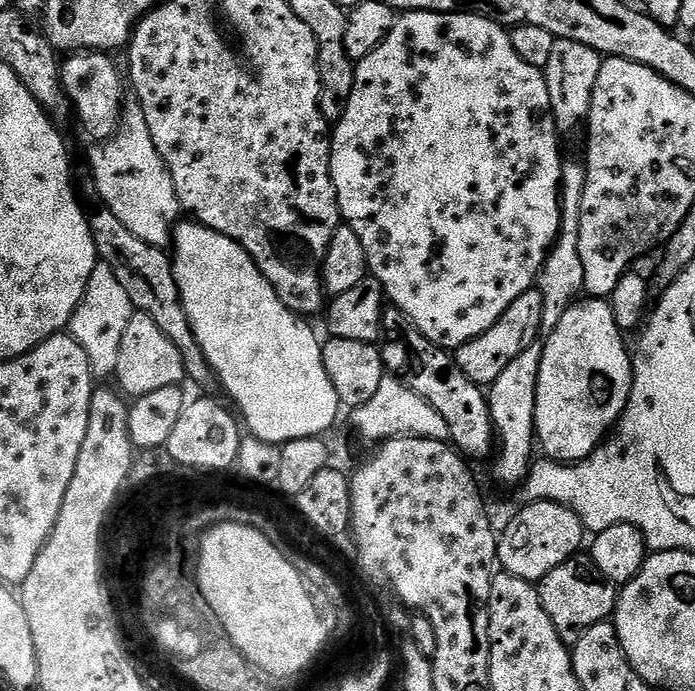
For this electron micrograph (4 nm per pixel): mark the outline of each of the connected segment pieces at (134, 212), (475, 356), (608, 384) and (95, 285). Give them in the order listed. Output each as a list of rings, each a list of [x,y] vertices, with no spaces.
[[[139,102],[125,103],[116,132],[109,140],[93,143],[91,147],[88,160],[92,163],[92,180],[96,183],[94,191],[104,207],[112,211],[130,234],[142,238],[142,242],[150,242],[150,246],[167,249],[182,209],[170,170],[162,154],[158,154],[154,138],[150,138],[150,126],[146,126],[146,114],[142,114]]]
[[[533,286],[526,290],[526,294],[514,298],[512,305],[502,314],[502,318],[498,318],[498,322],[494,322],[494,326],[490,326],[486,334],[455,349],[458,370],[462,370],[462,374],[466,374],[466,378],[470,378],[470,382],[475,384],[481,386],[495,384],[502,370],[506,370],[506,366],[510,366],[510,362],[514,362],[518,354],[529,351],[535,345],[532,343],[535,342],[536,335],[542,332],[543,322],[544,296],[540,293],[539,287]]]
[[[604,298],[573,303],[547,335],[538,370],[535,439],[547,459],[576,464],[604,443],[619,422],[632,389],[633,357],[614,322],[611,303]]]
[[[98,262],[90,274],[90,282],[86,282],[86,290],[82,294],[82,302],[74,310],[66,332],[73,336],[86,350],[86,358],[90,358],[90,370],[97,381],[104,382],[115,377],[118,366],[118,354],[122,351],[122,338],[126,335],[126,326],[130,326],[130,318],[134,314],[130,294],[118,283],[118,277],[110,266]]]

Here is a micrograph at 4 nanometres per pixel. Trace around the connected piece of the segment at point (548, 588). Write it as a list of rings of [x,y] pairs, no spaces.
[[[577,554],[572,559],[562,562],[550,574],[539,581],[542,606],[554,622],[554,630],[558,630],[558,638],[566,645],[573,645],[590,626],[603,624],[615,613],[618,599],[618,588],[609,584],[603,574],[594,566],[594,562],[584,554]]]

